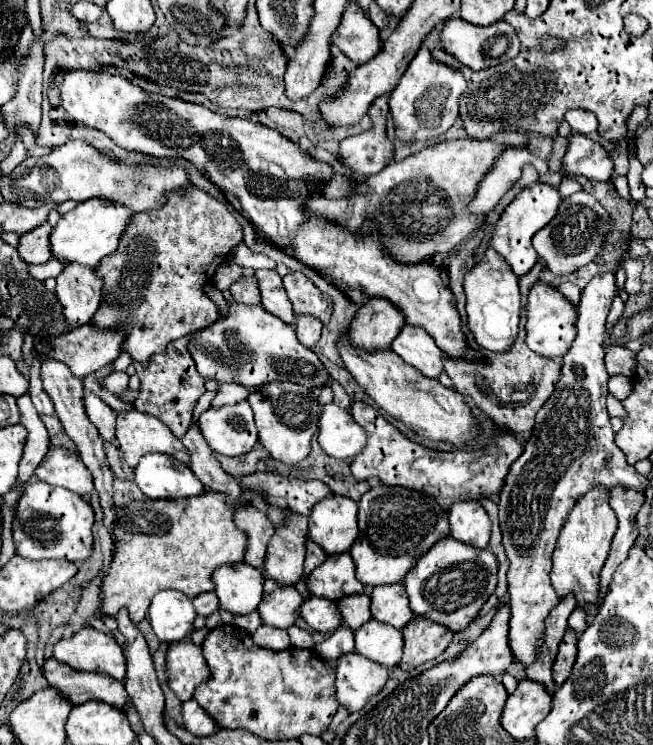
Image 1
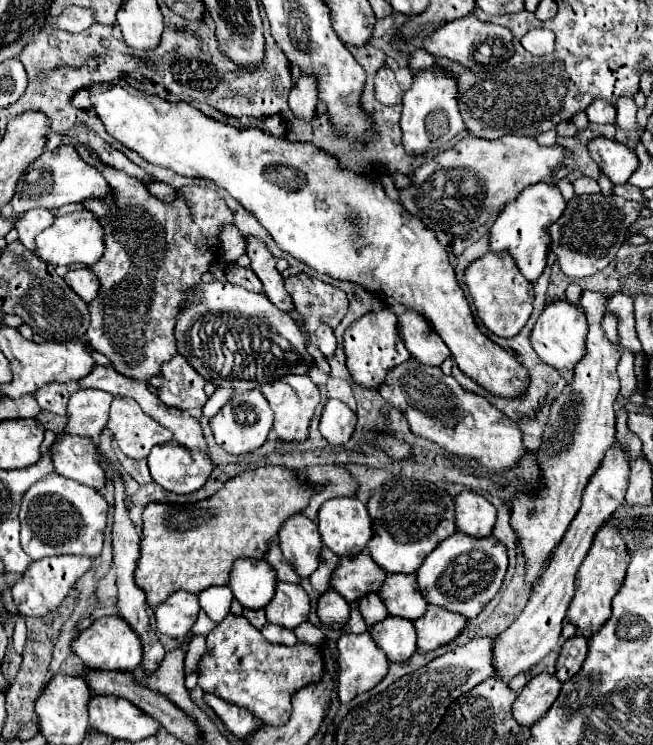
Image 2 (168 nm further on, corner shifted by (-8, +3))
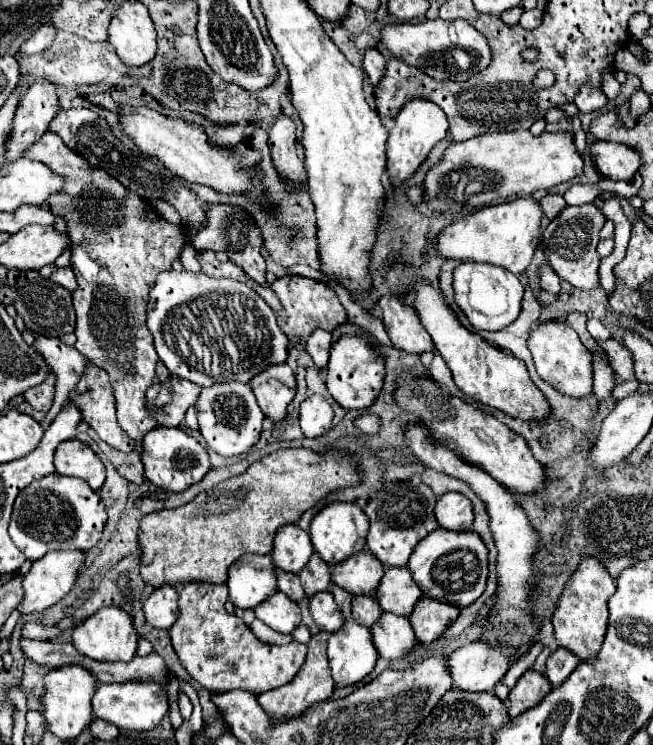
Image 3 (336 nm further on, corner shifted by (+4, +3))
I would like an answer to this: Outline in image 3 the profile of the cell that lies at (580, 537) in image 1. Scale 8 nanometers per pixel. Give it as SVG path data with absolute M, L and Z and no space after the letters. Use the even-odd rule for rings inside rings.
M584 558L574 572L572 580L566 584L566 590L560 598L558 610L552 618L556 644L570 650L580 660L592 660L600 652L604 634L608 628L608 598L614 594L614 580L606 568L596 558Z

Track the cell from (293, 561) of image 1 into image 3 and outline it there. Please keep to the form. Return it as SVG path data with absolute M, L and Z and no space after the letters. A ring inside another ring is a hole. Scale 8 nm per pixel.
M288 524L276 532L272 550L272 560L276 568L298 574L308 564L308 558L312 554L314 548L310 544L310 536L300 526Z

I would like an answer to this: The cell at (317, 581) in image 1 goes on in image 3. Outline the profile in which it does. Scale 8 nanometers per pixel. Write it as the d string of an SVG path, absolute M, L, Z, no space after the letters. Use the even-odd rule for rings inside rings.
M368 550L354 554L352 558L346 558L346 562L332 566L332 582L354 596L372 594L380 584L382 574L382 562Z

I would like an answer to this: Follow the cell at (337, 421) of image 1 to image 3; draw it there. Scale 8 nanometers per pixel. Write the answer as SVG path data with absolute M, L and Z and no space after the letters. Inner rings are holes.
M312 394L300 404L300 428L304 436L316 438L326 434L332 426L332 418L334 418L332 408L320 396Z

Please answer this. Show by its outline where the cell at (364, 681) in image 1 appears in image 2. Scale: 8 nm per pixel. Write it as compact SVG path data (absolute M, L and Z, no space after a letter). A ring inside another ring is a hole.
M368 632L342 634L340 652L340 702L348 704L356 696L372 690L388 674L388 658L374 644Z

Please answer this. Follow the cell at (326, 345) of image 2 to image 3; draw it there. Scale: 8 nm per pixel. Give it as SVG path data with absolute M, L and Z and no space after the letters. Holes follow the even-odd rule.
M316 330L308 342L306 342L306 352L312 356L316 368L326 368L328 364L328 354L330 354L330 344L332 344L332 336L326 330Z

